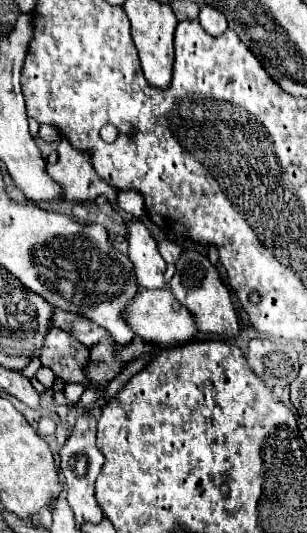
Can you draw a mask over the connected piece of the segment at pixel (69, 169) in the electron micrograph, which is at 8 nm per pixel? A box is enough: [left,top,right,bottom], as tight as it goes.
[48,139,116,203]

